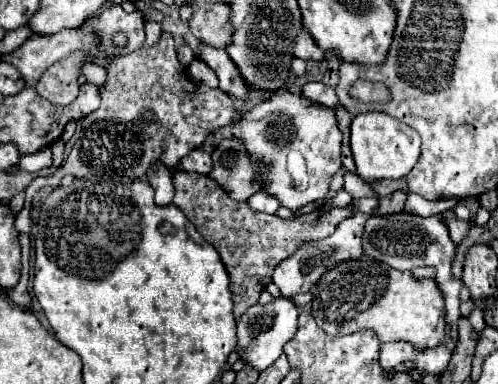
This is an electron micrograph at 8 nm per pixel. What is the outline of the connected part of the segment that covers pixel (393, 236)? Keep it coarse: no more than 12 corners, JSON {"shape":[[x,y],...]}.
{"shape":[[441,214],[371,216],[363,248],[397,270],[433,266],[457,338],[455,244]]}

